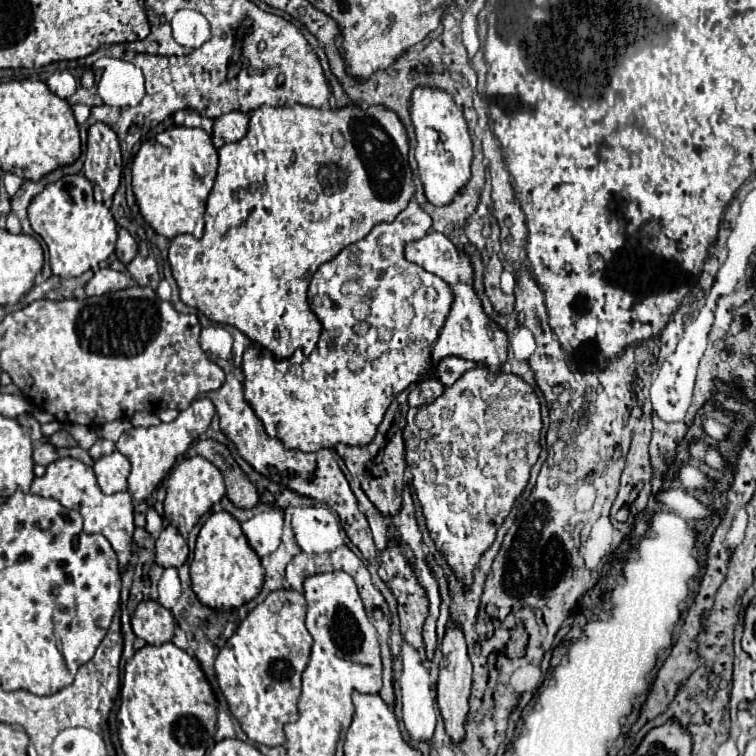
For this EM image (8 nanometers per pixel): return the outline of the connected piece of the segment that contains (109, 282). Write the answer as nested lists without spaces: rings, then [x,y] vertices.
[[[106,266],[106,268],[100,268],[92,276],[92,280],[86,284],[86,294],[88,296],[100,296],[100,294],[106,294],[112,290],[124,290],[128,286],[132,286],[130,274],[118,272],[118,270],[112,270],[110,266]]]

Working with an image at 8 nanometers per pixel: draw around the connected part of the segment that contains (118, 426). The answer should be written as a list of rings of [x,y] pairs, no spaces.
[[[112,420],[112,422],[106,422],[104,426],[100,426],[98,430],[96,430],[96,434],[100,436],[100,438],[106,438],[106,440],[112,440],[112,442],[116,442],[126,430],[130,430],[132,428],[132,424],[128,422],[128,420]]]

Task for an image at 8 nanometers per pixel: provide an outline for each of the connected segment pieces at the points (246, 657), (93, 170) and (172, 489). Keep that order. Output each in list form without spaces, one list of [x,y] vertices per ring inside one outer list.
[[[276,590],[258,604],[228,638],[214,663],[222,694],[228,700],[232,716],[252,742],[282,746],[284,724],[299,718],[300,676],[310,658],[312,636],[304,626],[306,600],[296,590]]]
[[[98,122],[88,130],[86,160],[82,174],[92,182],[94,200],[108,202],[120,186],[122,178],[122,156],[116,132]]]
[[[188,456],[174,468],[172,476],[166,482],[166,498],[164,498],[164,518],[176,527],[183,535],[188,533],[198,524],[198,520],[222,498],[226,496],[226,484],[222,480],[222,472],[202,458],[202,456]]]

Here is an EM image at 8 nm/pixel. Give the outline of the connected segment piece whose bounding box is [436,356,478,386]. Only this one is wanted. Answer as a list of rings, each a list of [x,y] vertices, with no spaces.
[[[450,356],[450,358],[444,358],[438,368],[436,368],[436,378],[444,384],[444,386],[450,386],[458,380],[458,376],[464,376],[470,368],[476,368],[478,364],[476,362],[468,362],[468,360],[462,360],[462,358],[456,358],[456,356]]]

